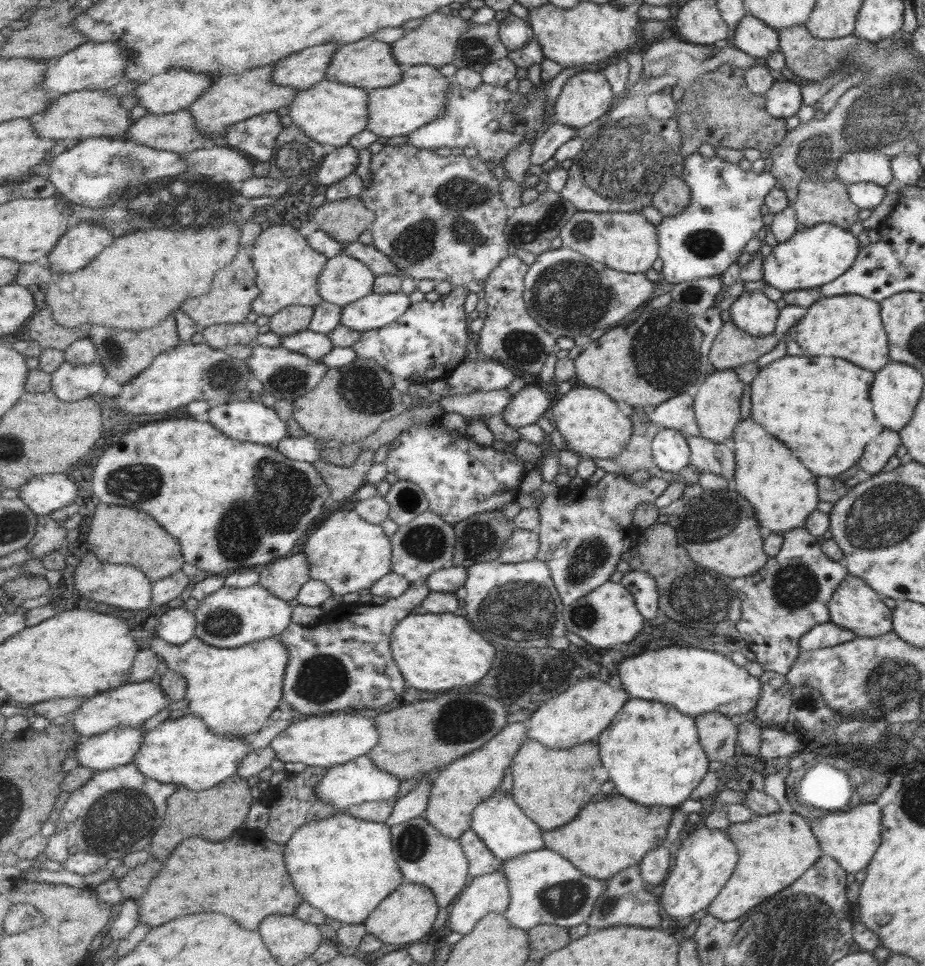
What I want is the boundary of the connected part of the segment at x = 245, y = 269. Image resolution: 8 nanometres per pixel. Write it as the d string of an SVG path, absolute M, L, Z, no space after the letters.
M242 247L234 263L218 273L211 293L191 298L182 306L181 310L187 312L204 328L215 324L244 322L252 314L255 302L263 290L258 284L259 274L255 268L252 252L246 250L248 248Z

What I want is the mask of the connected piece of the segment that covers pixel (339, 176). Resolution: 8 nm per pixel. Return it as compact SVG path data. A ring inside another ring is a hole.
M351 144L330 150L318 172L318 182L328 187L343 181L360 166L359 149Z

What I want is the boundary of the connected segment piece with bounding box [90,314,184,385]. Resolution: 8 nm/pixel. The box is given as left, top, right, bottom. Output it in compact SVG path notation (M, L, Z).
M175 314L161 321L154 328L144 331L124 330L110 326L93 325L90 336L98 347L98 361L101 361L112 378L123 385L128 384L140 376L146 369L151 368L153 362L165 352L176 349L184 342L179 334L178 321Z

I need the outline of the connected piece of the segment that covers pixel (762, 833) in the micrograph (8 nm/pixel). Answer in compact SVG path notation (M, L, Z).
M788 810L756 815L748 822L732 823L725 830L739 851L739 862L727 884L707 908L709 914L721 921L740 918L768 896L790 886L823 855L809 822Z

